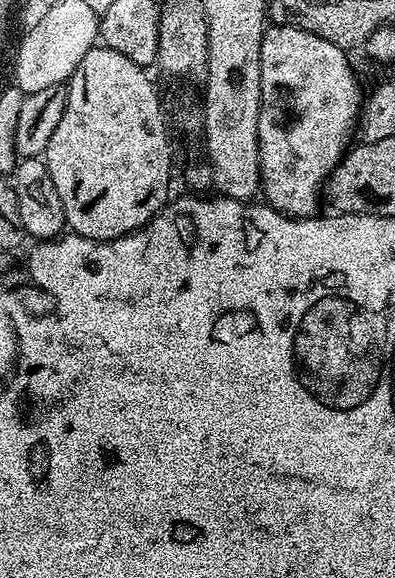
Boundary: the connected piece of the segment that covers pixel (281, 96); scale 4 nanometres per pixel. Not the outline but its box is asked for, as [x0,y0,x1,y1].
[257,24,365,218]

